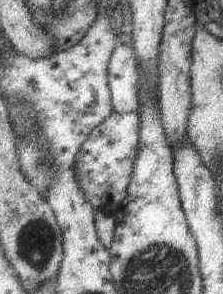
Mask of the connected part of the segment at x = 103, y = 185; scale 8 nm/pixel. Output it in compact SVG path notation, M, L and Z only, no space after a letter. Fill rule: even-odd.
M114 111L94 129L91 137L79 150L75 164L76 178L79 179L80 188L84 191L88 202L97 209L112 202L119 204L126 200L135 174L135 160L139 153L142 124L139 112L120 114Z

